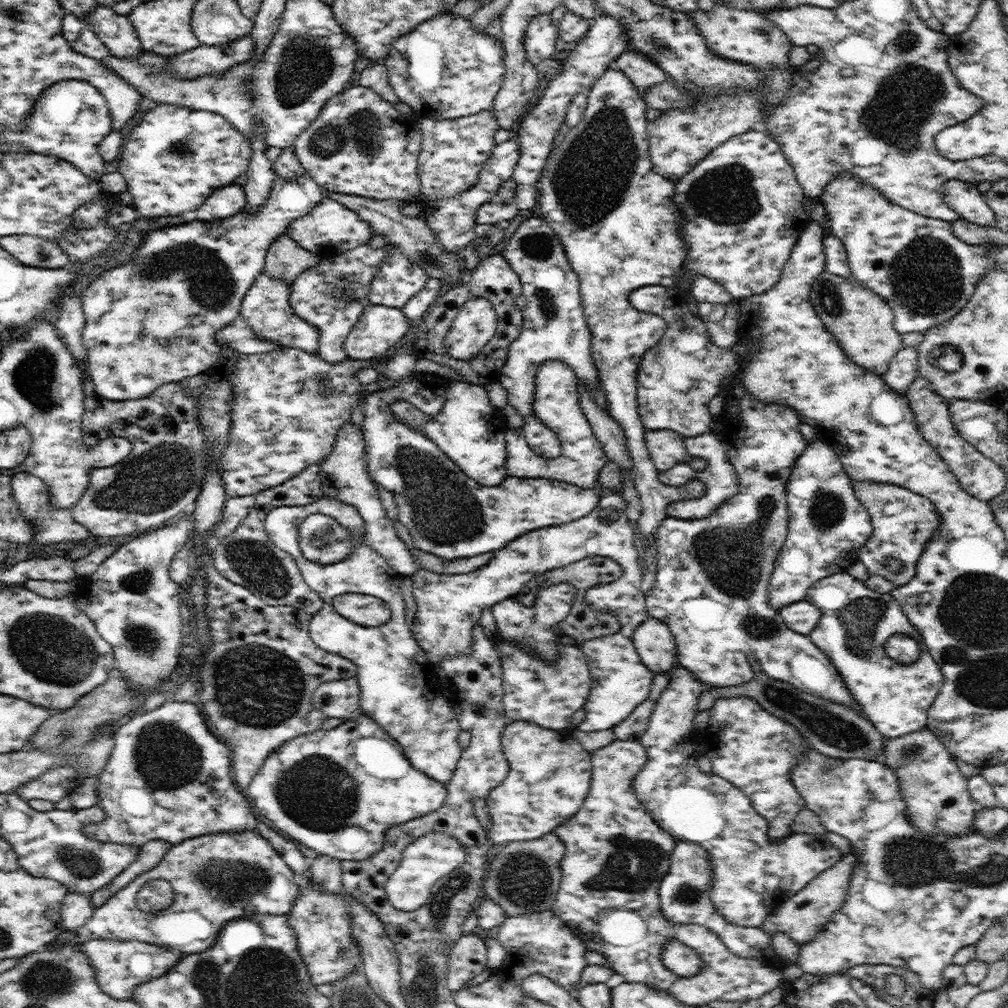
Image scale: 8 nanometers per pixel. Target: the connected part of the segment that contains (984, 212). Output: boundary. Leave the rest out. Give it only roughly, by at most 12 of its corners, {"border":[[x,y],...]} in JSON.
{"border":[[950,180],[941,188],[967,221],[993,226],[994,210],[977,185]]}

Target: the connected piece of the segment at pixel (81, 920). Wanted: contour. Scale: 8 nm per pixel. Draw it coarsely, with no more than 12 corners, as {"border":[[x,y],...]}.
{"border":[[70,891],[61,908],[64,930],[92,918],[90,894]]}

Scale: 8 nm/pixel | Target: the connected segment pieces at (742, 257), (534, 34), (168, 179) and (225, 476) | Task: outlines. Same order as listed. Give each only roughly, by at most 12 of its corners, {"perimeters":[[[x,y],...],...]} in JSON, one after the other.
{"perimeters":[[[750,130],[674,181],[682,265],[770,290],[808,196]],[[536,14],[526,28],[524,50],[534,66],[556,54],[558,26]],[[152,105],[118,171],[142,219],[195,211],[248,171],[222,116]],[[288,347],[240,353],[227,498],[278,486],[334,449],[367,393]]]}

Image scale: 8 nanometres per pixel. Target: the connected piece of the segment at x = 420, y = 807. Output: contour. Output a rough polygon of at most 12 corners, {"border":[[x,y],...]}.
{"border":[[356,712],[284,742],[252,810],[340,861],[442,808],[445,785]]}

